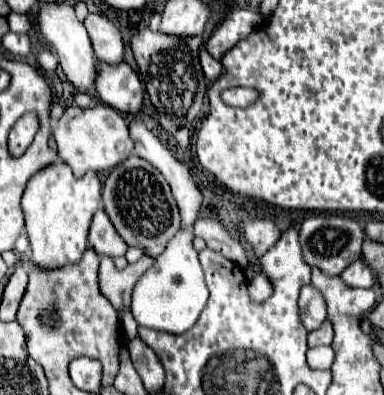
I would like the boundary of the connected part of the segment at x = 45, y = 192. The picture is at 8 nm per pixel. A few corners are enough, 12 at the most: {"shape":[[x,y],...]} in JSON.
{"shape":[[53,163],[23,193],[29,263],[79,263],[97,173]]}

